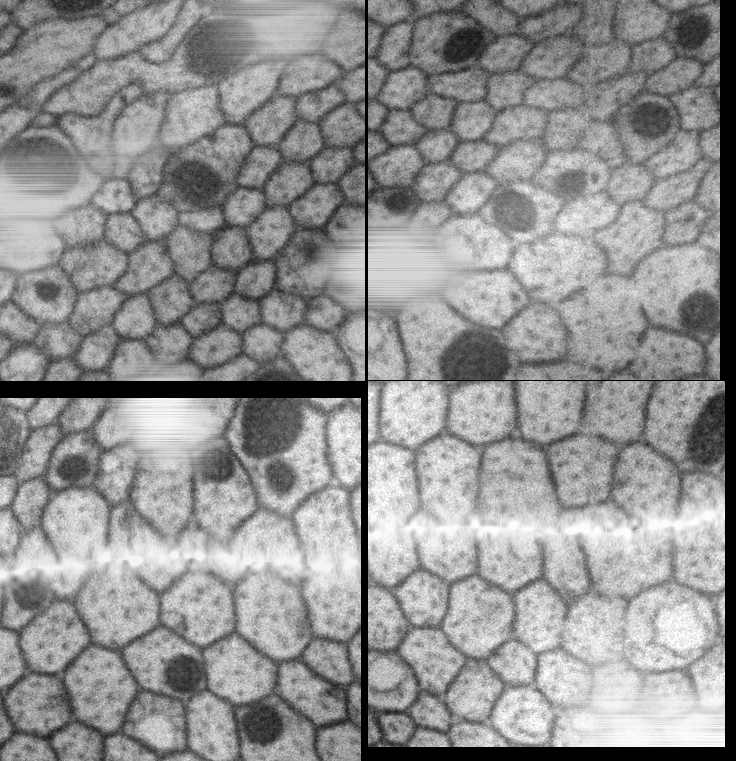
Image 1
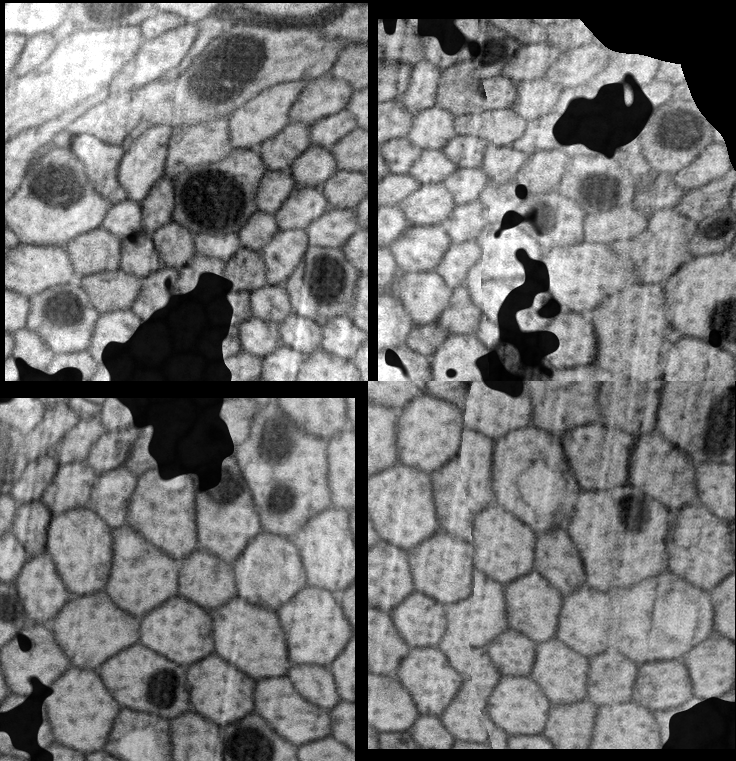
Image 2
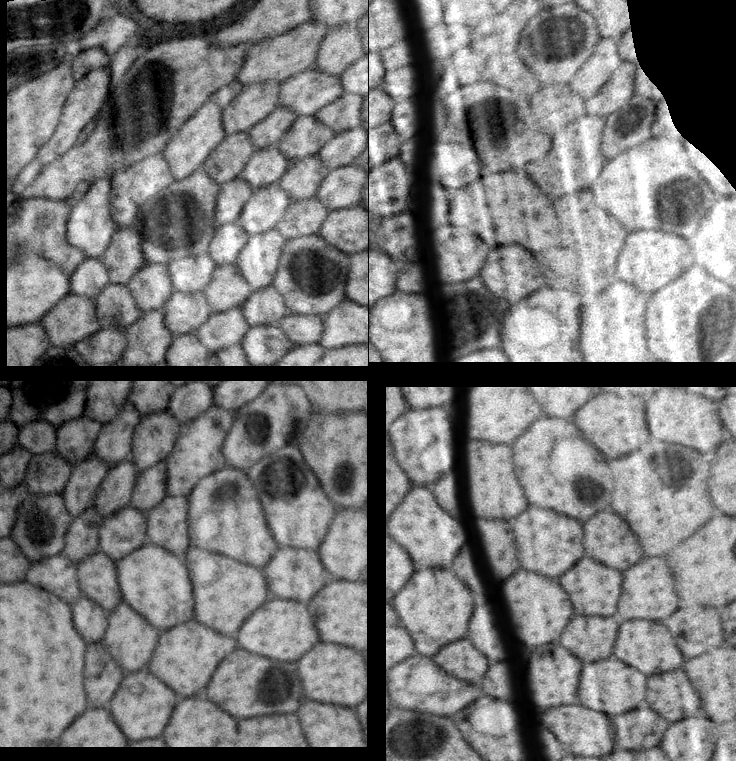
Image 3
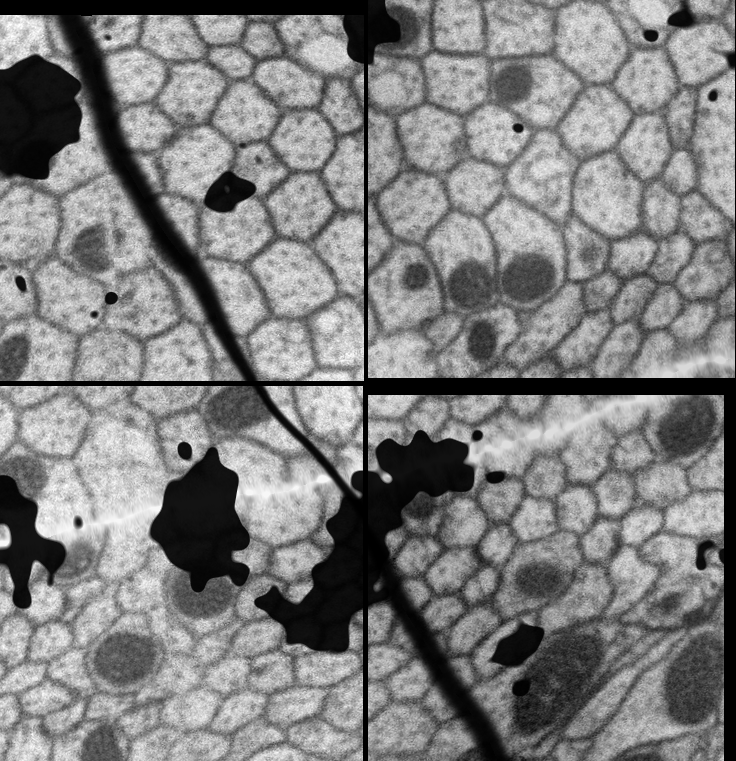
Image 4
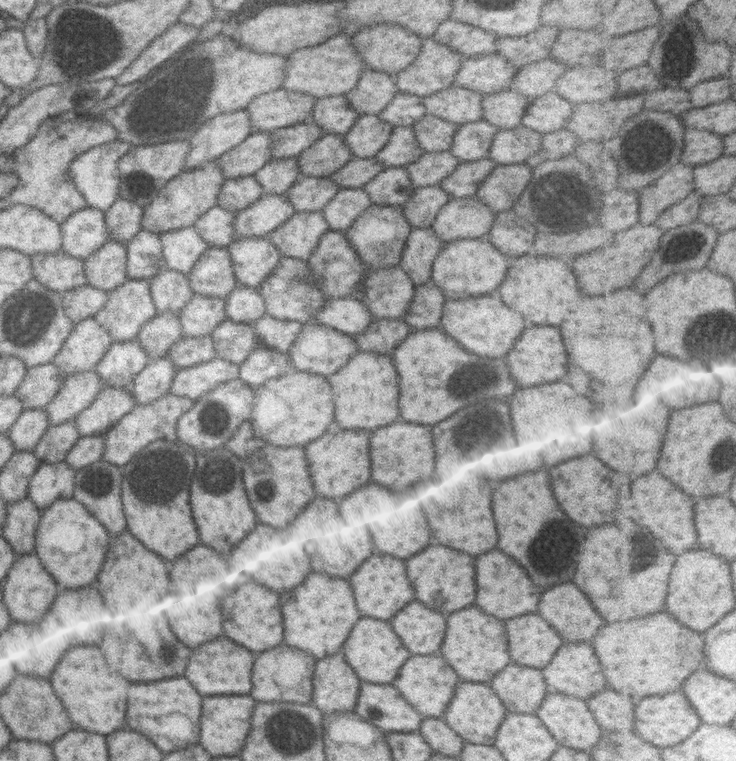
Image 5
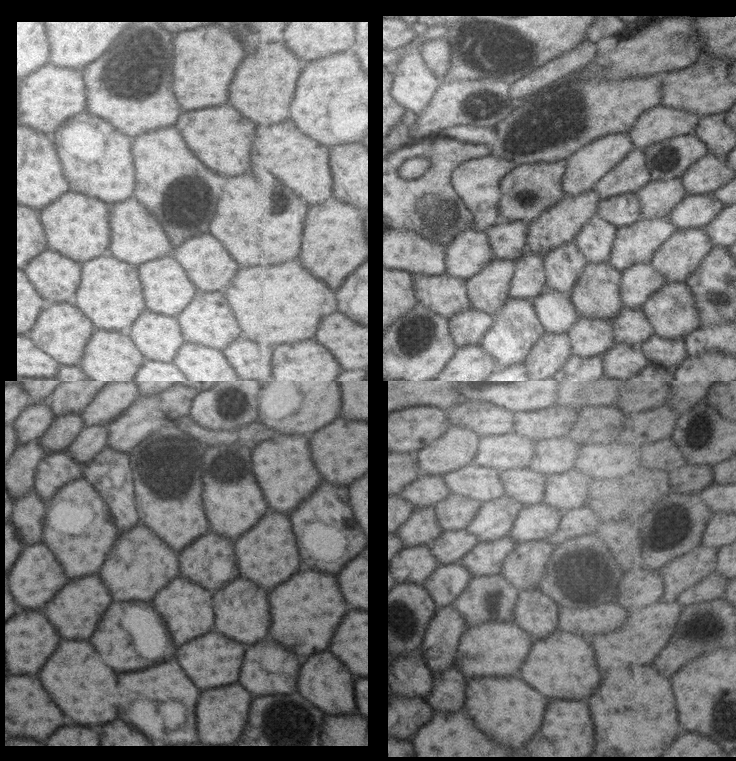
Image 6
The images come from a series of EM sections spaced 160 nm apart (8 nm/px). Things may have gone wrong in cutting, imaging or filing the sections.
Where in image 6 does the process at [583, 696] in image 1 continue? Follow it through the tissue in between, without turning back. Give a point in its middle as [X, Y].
[208, 371]

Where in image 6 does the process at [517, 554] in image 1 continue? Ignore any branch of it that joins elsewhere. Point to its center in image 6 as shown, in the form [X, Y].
[134, 237]

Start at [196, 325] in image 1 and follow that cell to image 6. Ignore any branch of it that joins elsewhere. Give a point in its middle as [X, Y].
[576, 372]

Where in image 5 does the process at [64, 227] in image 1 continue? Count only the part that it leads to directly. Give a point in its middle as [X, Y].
[58, 273]

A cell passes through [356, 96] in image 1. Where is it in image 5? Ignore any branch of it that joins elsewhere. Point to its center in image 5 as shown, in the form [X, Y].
[334, 115]

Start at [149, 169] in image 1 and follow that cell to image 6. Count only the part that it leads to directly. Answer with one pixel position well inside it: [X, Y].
[507, 241]

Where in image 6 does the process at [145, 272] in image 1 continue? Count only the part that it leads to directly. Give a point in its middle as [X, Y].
[515, 327]

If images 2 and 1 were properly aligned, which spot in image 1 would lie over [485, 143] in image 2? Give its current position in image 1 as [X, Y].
[447, 107]

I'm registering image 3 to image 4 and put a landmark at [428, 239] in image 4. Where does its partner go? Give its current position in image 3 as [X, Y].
[333, 523]

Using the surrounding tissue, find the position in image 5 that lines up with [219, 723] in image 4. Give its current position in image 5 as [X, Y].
[567, 63]

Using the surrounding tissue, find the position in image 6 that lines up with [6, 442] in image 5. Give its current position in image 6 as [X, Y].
[19, 423]

